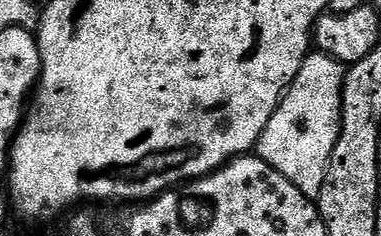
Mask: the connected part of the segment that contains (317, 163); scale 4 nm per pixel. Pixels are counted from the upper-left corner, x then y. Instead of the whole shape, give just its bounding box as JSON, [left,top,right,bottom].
[258,53,344,200]

